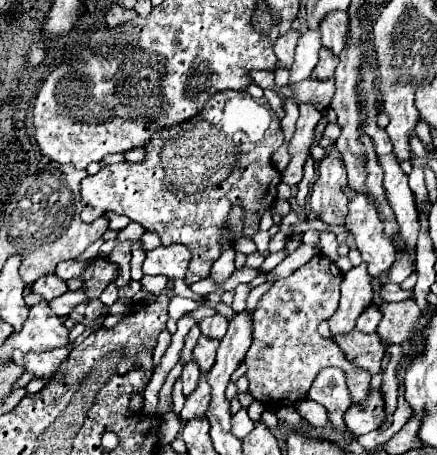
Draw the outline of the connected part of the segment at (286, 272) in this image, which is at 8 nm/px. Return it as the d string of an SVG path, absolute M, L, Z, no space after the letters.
M300 244L292 254L288 254L272 272L268 272L268 280L272 278L286 278L290 276L296 268L300 268L302 264L306 264L312 256L316 256L318 250L308 246L308 244Z

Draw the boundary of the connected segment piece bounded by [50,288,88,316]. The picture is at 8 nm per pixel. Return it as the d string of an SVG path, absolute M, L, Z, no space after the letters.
M78 288L78 290L68 290L64 292L60 298L54 298L50 302L54 314L58 316L64 316L64 314L70 314L80 302L86 302L88 296L86 296L86 290L84 288Z

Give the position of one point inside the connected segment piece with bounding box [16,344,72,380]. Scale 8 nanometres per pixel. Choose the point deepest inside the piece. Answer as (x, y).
(41, 364)

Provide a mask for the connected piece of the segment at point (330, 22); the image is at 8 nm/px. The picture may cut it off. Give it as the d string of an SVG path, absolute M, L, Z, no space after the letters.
M346 12L328 14L320 28L322 30L322 46L332 50L332 54L340 56L340 52L346 48L348 26L350 26L350 16Z

